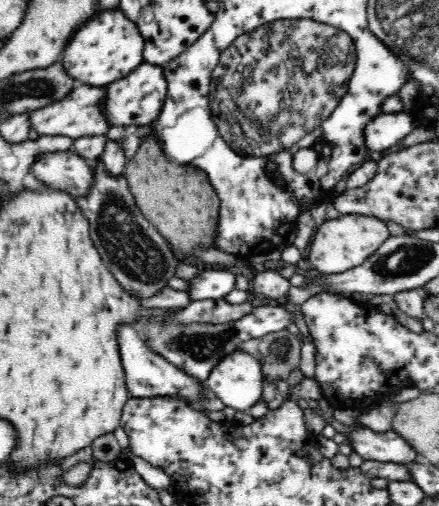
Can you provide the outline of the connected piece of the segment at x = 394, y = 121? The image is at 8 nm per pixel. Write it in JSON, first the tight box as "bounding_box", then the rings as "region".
{"bounding_box":[364,109,418,151],"region":[[[406,109],[395,113],[381,112],[364,126],[364,141],[370,151],[392,151],[400,140],[418,127],[414,115],[410,115]]]}

